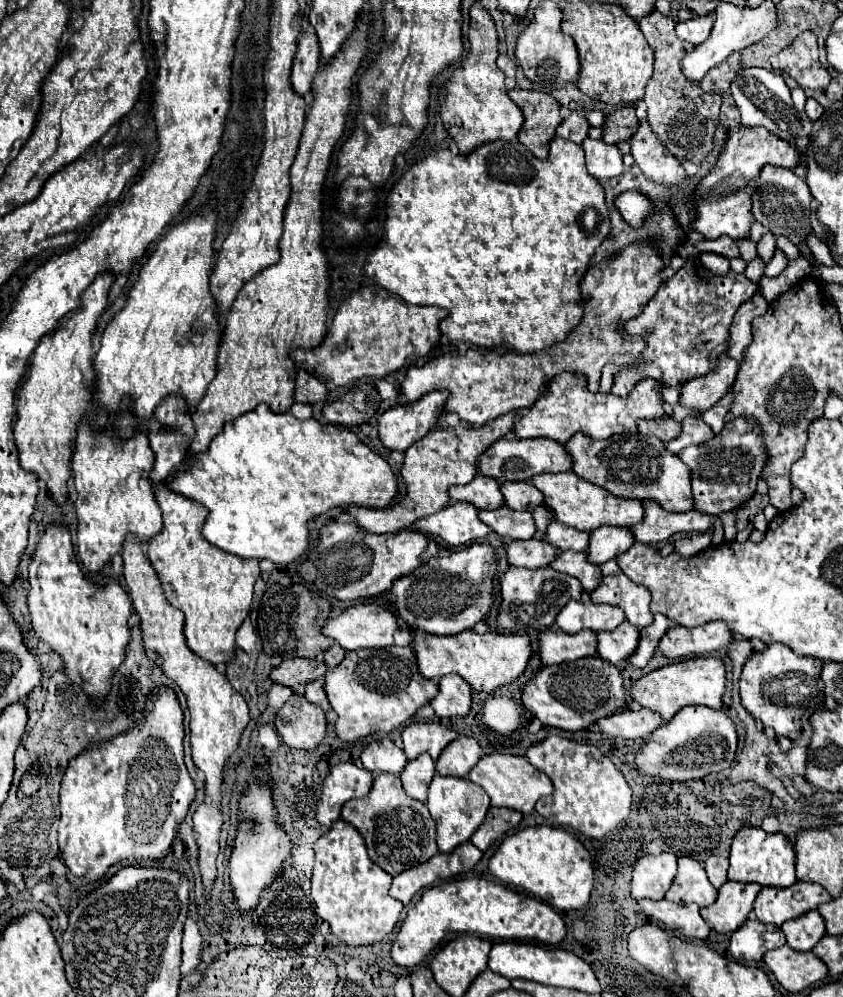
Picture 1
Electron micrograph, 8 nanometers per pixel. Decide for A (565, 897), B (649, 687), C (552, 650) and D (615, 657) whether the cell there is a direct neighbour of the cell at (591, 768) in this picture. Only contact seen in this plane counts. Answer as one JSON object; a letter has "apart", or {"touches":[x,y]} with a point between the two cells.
{"A":{"touches":[563,827]},"B":"apart","C":"apart","D":"apart"}

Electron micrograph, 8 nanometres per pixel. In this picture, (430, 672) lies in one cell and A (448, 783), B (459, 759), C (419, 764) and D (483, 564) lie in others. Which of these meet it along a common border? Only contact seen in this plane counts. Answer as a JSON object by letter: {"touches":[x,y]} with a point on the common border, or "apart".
{"A":"apart","B":"apart","C":"apart","D":{"touches":[441,634]}}

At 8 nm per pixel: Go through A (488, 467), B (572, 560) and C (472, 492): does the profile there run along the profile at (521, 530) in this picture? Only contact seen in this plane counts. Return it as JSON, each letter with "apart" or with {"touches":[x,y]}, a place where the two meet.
{"A":"apart","B":"apart","C":{"touches":[492,509]}}

